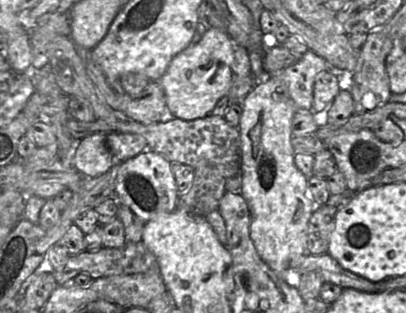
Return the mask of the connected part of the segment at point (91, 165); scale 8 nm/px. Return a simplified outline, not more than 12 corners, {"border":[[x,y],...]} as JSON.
{"border":[[104,133],[74,146],[73,166],[88,179],[115,162]]}

